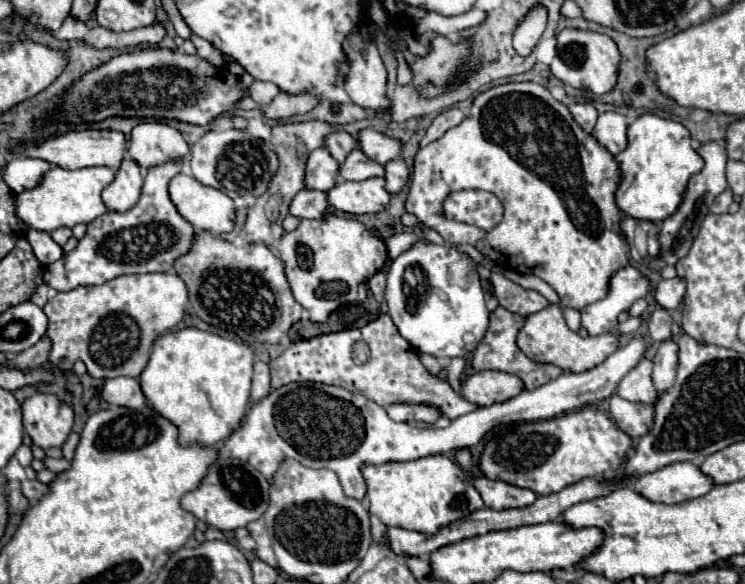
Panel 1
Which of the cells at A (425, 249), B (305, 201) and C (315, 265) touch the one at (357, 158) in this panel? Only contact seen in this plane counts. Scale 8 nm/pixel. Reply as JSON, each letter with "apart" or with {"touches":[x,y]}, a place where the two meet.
{"A":"apart","B":"apart","C":"apart"}

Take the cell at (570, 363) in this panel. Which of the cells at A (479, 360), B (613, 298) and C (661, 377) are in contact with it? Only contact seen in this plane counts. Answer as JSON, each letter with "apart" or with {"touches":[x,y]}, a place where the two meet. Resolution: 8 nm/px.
{"A":{"touches":[529,356]},"B":{"touches":[603,332]},"C":"apart"}

